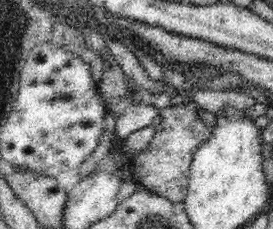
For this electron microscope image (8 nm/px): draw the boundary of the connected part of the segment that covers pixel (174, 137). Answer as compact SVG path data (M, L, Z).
M190 101L187 104L170 105L161 109L159 115L162 117L162 122L148 148L144 148L132 160L132 176L135 177L135 181L149 191L164 196L170 202L185 202L192 156L200 144L212 136L211 130L198 117L197 107L199 106L194 101Z

